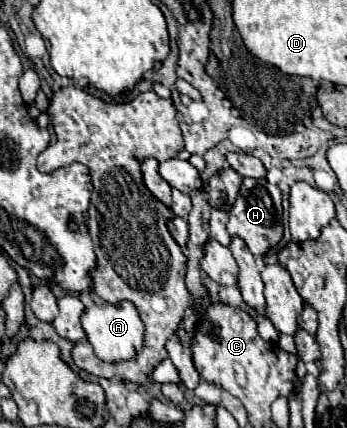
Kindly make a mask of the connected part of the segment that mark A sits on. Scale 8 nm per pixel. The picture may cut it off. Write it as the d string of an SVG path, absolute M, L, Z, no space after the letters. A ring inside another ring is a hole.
M131 301L95 303L83 311L81 325L83 325L83 331L89 339L89 343L95 349L95 355L103 361L131 359L131 357L135 357L135 353L139 353L139 349L143 345L143 323Z

